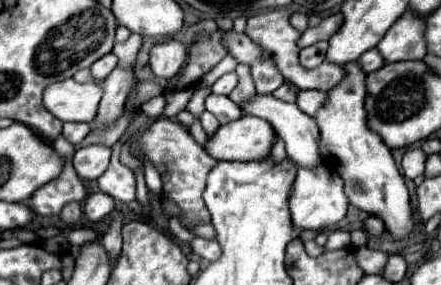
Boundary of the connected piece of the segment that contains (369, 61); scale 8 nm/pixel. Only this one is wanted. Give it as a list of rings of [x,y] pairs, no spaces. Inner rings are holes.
[[[372,48],[372,50],[364,52],[356,62],[358,62],[358,66],[360,66],[366,74],[368,74],[368,72],[378,70],[378,68],[384,64],[384,60],[382,60],[382,56],[380,56],[380,52],[378,52],[376,48]]]

